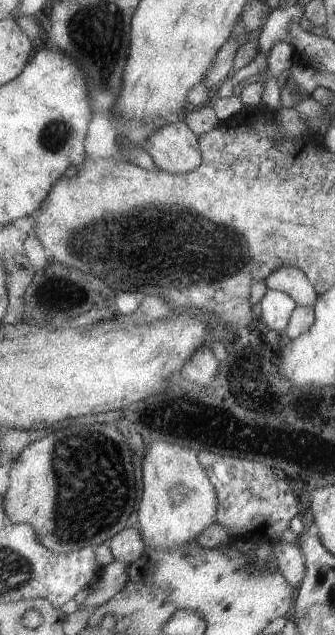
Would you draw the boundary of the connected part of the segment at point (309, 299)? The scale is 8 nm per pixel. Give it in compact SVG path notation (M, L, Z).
M280 267L273 275L266 277L265 283L269 289L288 293L297 305L316 306L319 294L302 269Z

